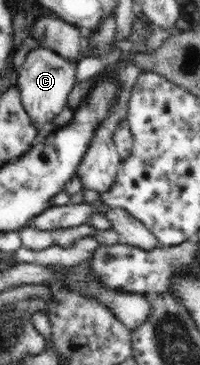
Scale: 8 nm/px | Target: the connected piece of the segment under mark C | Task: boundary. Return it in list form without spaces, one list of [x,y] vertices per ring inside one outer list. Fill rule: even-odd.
[[[39,47],[30,50],[22,67],[18,71],[18,89],[21,103],[35,123],[37,131],[44,131],[47,127],[52,127],[46,135],[53,133],[58,126],[53,125],[52,121],[62,113],[67,107],[68,96],[76,84],[77,61],[68,61],[59,57],[56,52],[50,48]]]

